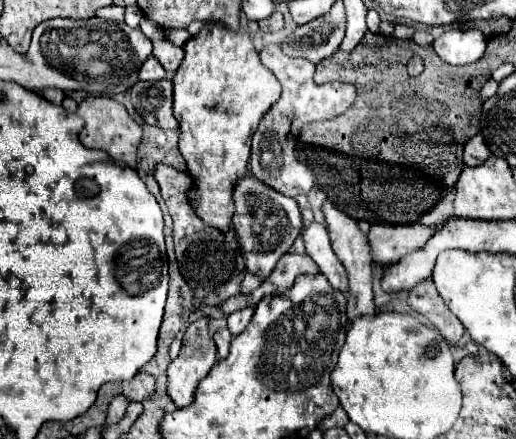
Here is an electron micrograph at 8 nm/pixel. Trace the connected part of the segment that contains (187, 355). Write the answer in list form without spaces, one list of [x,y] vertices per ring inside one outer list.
[[[199,318],[197,322],[193,322],[187,328],[181,352],[169,364],[169,370],[167,370],[167,394],[175,402],[177,408],[185,408],[193,402],[193,394],[195,394],[197,384],[209,374],[209,370],[213,368],[215,362],[217,362],[217,348],[215,348],[213,338],[207,334],[207,318]]]

